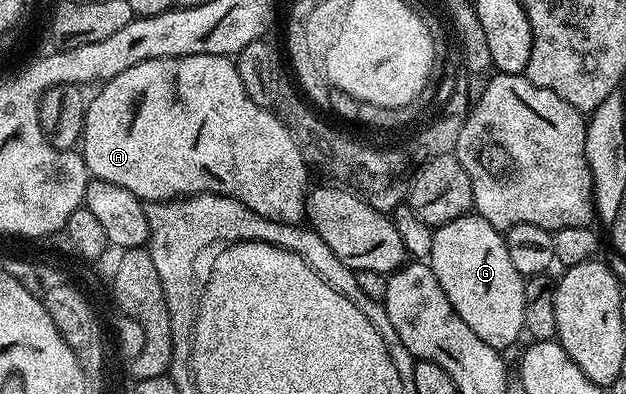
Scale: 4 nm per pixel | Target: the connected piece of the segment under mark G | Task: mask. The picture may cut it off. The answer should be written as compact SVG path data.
M471 212L434 230L428 264L452 308L492 348L505 351L524 331L524 275L516 272L503 231Z

